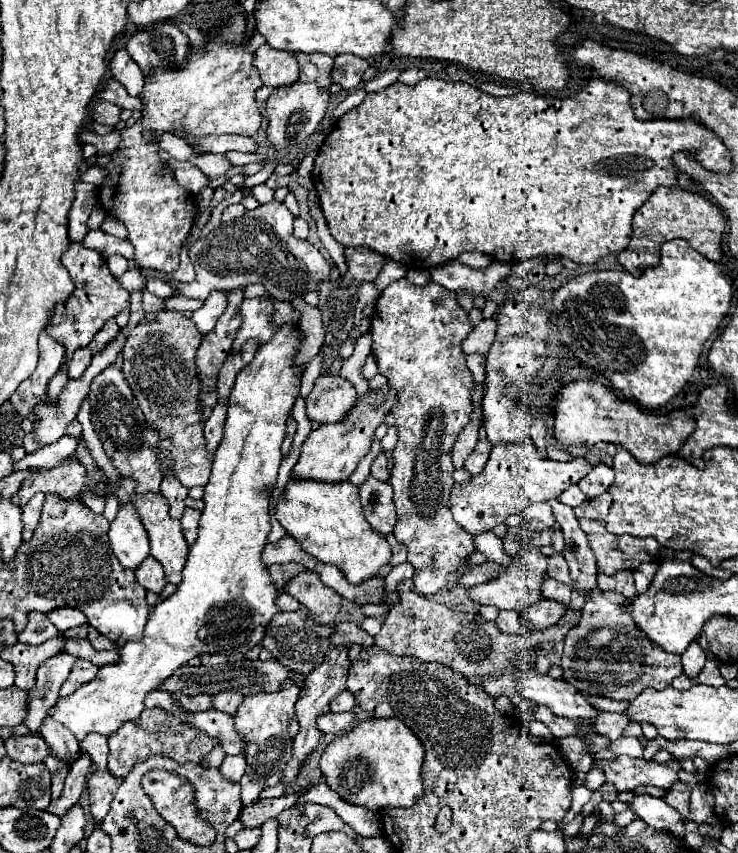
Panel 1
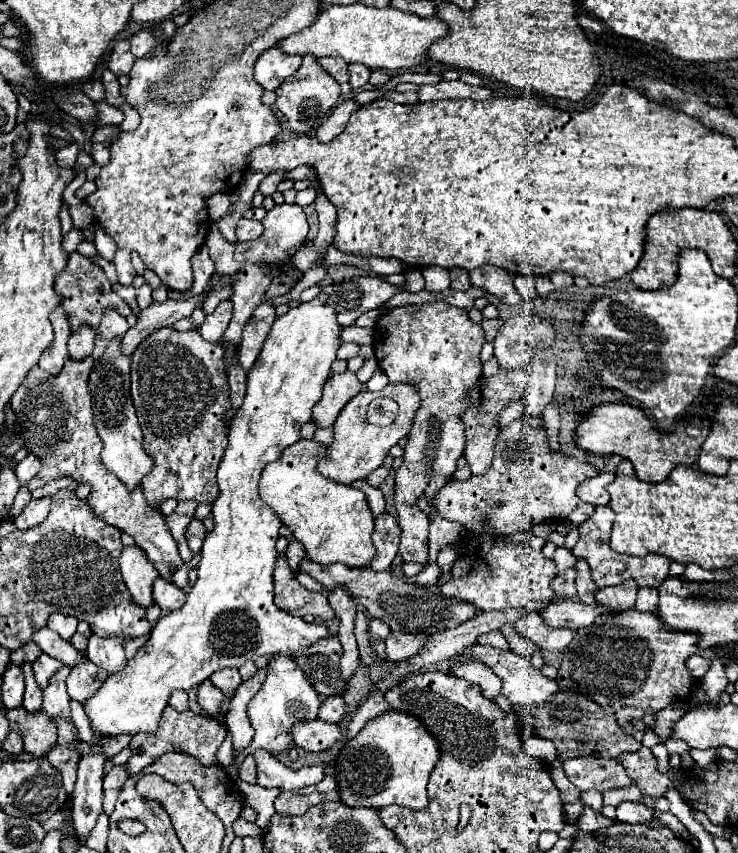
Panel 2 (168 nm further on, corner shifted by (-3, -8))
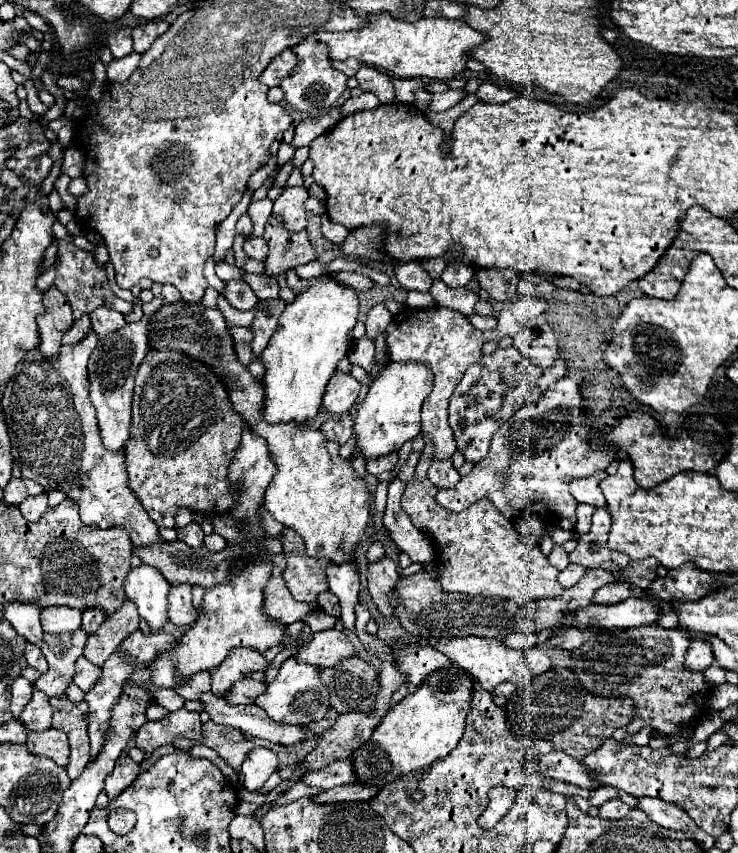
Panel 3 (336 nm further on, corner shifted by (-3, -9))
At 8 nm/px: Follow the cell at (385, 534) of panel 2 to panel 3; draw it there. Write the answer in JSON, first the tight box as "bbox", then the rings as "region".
{"bbox":[367,558,399,620],"region":[[[383,558],[377,564],[369,564],[367,580],[369,580],[369,594],[371,594],[377,610],[383,614],[385,620],[389,620],[397,606],[397,600],[389,598],[391,592],[395,590],[395,584],[399,582],[397,564],[391,558]]]}

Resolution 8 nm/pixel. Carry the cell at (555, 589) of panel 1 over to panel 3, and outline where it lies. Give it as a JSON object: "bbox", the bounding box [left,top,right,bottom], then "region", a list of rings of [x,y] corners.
{"bbox":[559,564,585,588],"region":[[[569,564],[563,572],[559,572],[559,582],[563,588],[571,588],[577,584],[577,580],[585,574],[585,568],[579,564]]]}

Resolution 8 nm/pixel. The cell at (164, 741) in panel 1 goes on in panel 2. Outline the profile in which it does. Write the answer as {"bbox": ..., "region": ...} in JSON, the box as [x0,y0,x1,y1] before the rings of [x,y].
{"bbox":[127,705,227,775],"region":[[[167,705],[163,709],[161,721],[159,721],[159,727],[155,733],[151,733],[151,735],[137,733],[131,737],[129,749],[133,755],[127,761],[127,771],[129,771],[129,775],[135,775],[141,769],[145,769],[147,765],[155,763],[167,751],[181,751],[181,753],[187,753],[187,755],[199,759],[199,763],[217,765],[217,751],[219,751],[221,743],[225,741],[225,737],[227,737],[227,729],[217,719],[213,719],[209,715],[195,715],[193,711],[179,713]]]}

